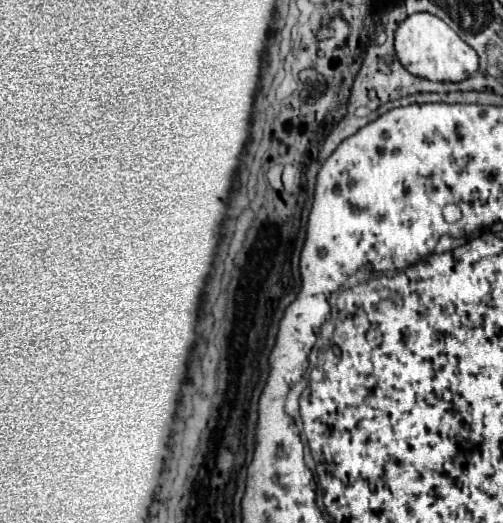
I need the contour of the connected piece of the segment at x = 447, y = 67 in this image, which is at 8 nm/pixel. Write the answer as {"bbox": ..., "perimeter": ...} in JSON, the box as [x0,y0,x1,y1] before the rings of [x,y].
{"bbox":[396,13,478,81],"perimeter":[[[416,13],[400,23],[396,31],[396,55],[406,71],[428,81],[464,81],[478,71],[476,51],[432,13]]]}

